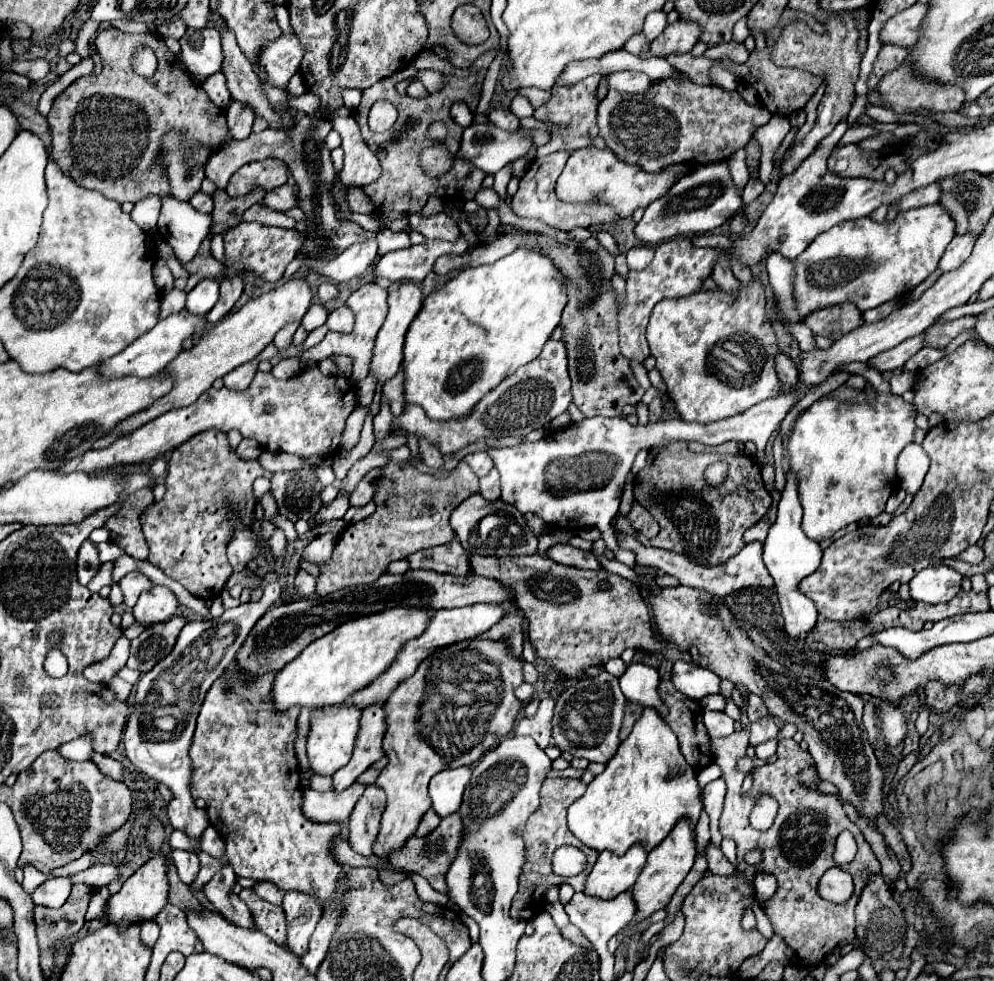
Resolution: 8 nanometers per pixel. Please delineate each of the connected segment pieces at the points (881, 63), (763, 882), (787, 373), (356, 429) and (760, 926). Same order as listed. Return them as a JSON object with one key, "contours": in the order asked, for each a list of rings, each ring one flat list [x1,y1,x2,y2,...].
{"contours":[[[885,44,873,64,873,72,869,76,869,88,877,88,879,80,887,74,887,72,893,72,895,68,899,68,905,58,907,58,907,48,899,48,899,46,893,46,893,44]],[[759,874,759,876,755,878,755,890,757,890,759,902,769,900,769,898,775,894,775,890,777,890,775,876,771,876,771,874]],[[777,352,777,356,775,356,775,368,777,368,777,376,779,376,779,380,781,380,783,384,793,386,793,384,797,382,799,370,797,370,797,366,793,364,793,360,791,360,787,354]],[[359,406,347,419,345,429,341,437,341,451,348,452,358,443,368,410,368,407]],[[755,902,752,906,756,917,757,930,769,941,773,935,773,929,766,914,760,909,760,905]]]}

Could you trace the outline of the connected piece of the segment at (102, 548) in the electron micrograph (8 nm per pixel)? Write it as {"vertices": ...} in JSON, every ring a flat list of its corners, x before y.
{"vertices":[[101,542,101,544,95,544,95,548,99,548,99,562,105,564,109,560,115,560,123,554,123,550,119,546,115,546,113,542]]}

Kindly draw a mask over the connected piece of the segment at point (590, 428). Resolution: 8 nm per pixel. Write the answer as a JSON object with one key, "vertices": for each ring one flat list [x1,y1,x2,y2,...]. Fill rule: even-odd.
{"vertices":[[805,390,787,392,783,396,769,398,751,406,745,414,711,424,685,420,659,420,655,424,649,422,645,426,641,424,631,426,623,416,615,418,593,416,581,422,573,422,565,430,557,430,543,440,489,450,489,454,495,462,495,468,501,474,501,498,507,504,515,506,523,514,533,512,545,524,555,528,573,528,573,530,585,526,599,528,607,548,615,552,615,558,619,562,634,571,648,574,653,568,639,567,632,562,632,555,635,554,631,550,619,548,615,530,611,526,619,510,623,486,637,452,661,448,673,440,685,442,697,440,705,446,717,446,729,440,741,442,753,440,757,444,757,453,761,453,765,450,769,436,779,428,785,414,791,410,793,404,799,402,803,394]]}

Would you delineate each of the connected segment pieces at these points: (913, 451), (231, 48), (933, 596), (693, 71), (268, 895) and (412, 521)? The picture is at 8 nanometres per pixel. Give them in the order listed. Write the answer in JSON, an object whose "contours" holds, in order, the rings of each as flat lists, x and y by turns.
{"contours":[[[909,444,897,460,897,480,899,486,909,492,915,494,915,490,921,488,923,478,927,474,929,468,929,456,923,452,923,448,919,444]],[[209,12,207,26,213,26,213,28,217,28,221,32,221,44,223,44,223,56,225,56,221,72,227,78,227,86,229,86,231,96,235,100,241,100,241,102,247,102,249,106,253,106,255,114,269,120,269,128,281,130,279,116,269,106,267,98,265,98,265,94,263,94,263,90,259,86,257,74,253,72,251,62,245,58,245,54,237,46,235,34,225,24,221,24,221,16,215,14,215,12]],[[927,566,909,582,913,600,925,604,943,604,961,590,961,574,949,566]],[[681,54,681,56,665,56,667,62,675,68,679,68,679,72,685,72,691,80,695,80,695,84,711,84,711,76,709,70,713,66,713,60,705,58,705,56,691,56,691,54]],[[261,881,259,884,256,884,252,890,259,897,263,898,263,900,278,906,282,905,285,892,280,888,277,888,273,883]],[[389,462,375,484,377,510,361,522,347,524,347,528,339,534,331,560,319,566,319,596,327,596,347,586,371,584,387,572,391,562,403,560,411,556,411,552,451,542,455,538,455,532,449,526,451,512,465,498,479,492,479,478,463,462,459,462,459,466,447,478,433,478,431,474,419,472,411,464]]]}

